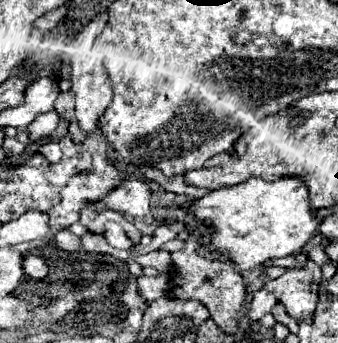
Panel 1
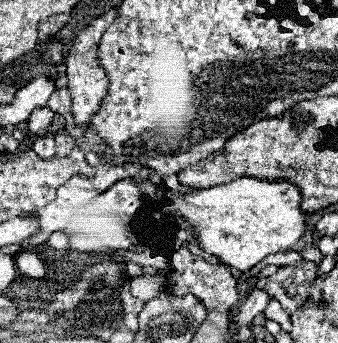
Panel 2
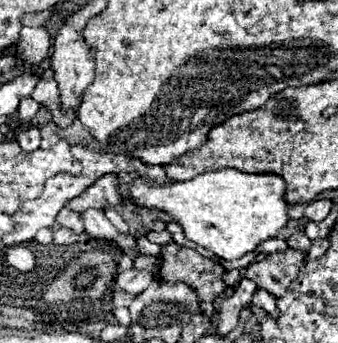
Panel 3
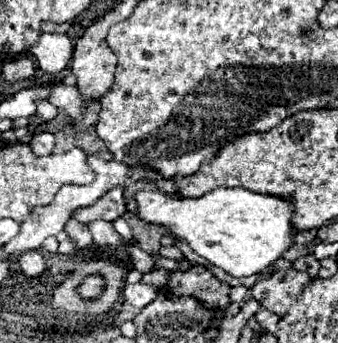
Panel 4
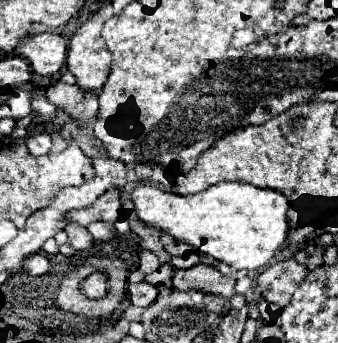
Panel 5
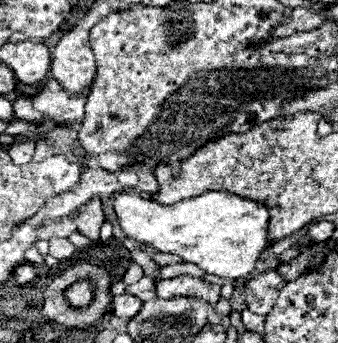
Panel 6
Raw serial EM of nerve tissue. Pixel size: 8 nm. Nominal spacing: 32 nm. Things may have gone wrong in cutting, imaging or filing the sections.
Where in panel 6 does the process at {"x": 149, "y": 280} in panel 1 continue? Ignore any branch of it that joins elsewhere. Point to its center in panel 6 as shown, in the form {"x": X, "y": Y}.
{"x": 127, "y": 306}

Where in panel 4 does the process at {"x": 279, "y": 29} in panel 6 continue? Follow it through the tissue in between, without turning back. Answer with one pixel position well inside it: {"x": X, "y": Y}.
{"x": 335, "y": 14}

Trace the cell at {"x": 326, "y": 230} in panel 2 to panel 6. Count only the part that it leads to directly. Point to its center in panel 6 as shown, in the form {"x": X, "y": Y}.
{"x": 324, "y": 231}

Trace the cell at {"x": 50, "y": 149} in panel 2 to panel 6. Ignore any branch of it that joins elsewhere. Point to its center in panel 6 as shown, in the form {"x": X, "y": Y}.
{"x": 21, "y": 153}

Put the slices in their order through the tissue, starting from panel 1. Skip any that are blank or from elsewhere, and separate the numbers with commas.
1, 2, 3, 4, 5, 6

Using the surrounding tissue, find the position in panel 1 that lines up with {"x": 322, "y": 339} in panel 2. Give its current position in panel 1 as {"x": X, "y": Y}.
{"x": 327, "y": 341}

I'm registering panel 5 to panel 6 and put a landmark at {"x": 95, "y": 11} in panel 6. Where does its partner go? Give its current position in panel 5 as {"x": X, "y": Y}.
{"x": 110, "y": 3}

